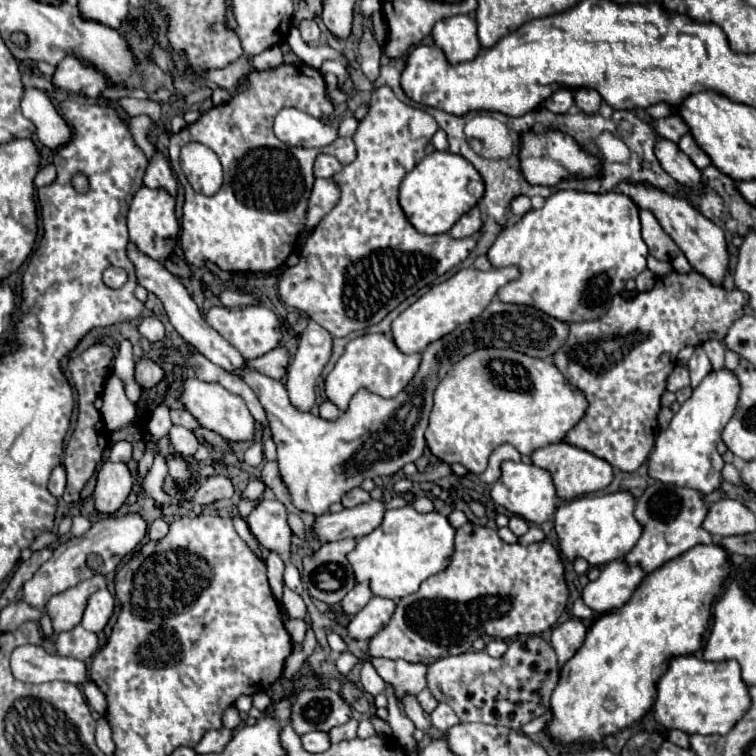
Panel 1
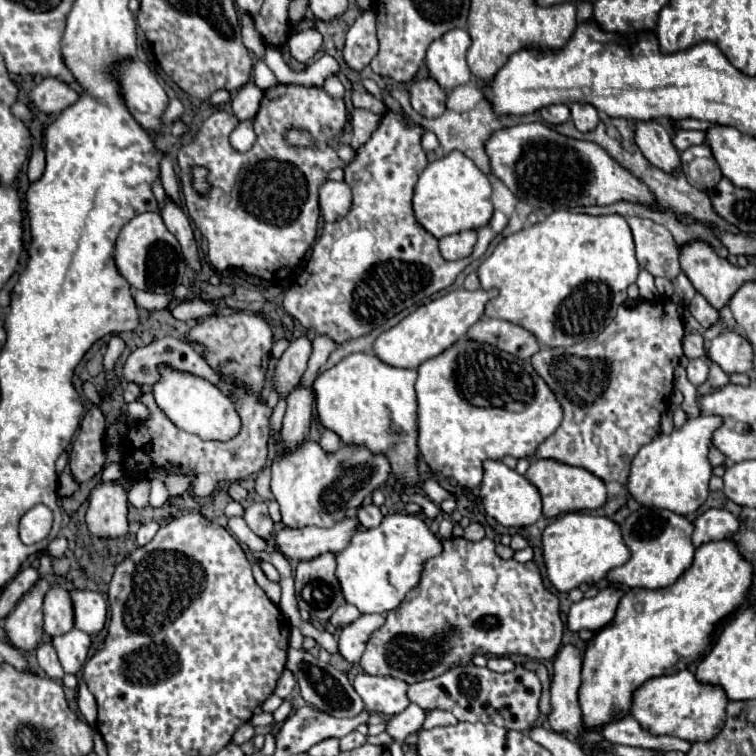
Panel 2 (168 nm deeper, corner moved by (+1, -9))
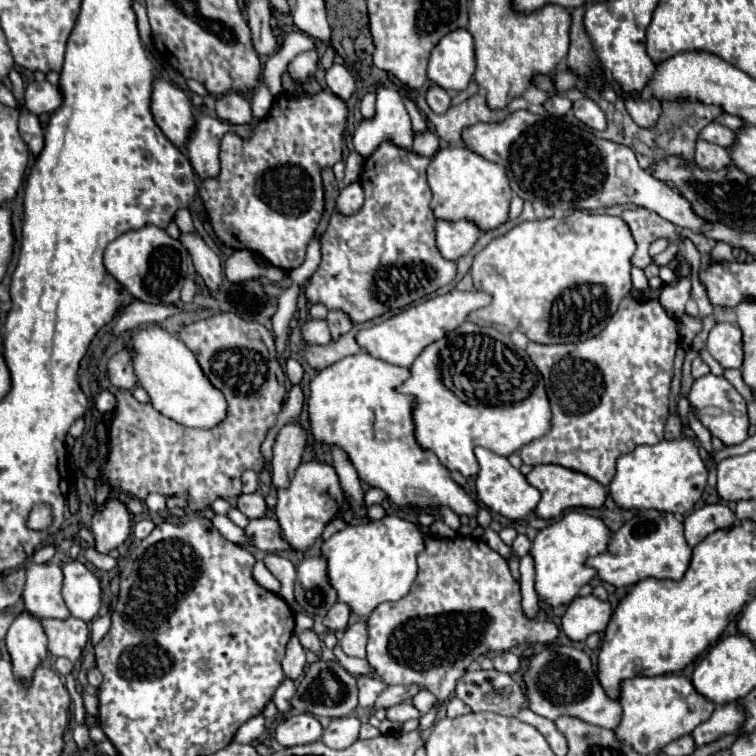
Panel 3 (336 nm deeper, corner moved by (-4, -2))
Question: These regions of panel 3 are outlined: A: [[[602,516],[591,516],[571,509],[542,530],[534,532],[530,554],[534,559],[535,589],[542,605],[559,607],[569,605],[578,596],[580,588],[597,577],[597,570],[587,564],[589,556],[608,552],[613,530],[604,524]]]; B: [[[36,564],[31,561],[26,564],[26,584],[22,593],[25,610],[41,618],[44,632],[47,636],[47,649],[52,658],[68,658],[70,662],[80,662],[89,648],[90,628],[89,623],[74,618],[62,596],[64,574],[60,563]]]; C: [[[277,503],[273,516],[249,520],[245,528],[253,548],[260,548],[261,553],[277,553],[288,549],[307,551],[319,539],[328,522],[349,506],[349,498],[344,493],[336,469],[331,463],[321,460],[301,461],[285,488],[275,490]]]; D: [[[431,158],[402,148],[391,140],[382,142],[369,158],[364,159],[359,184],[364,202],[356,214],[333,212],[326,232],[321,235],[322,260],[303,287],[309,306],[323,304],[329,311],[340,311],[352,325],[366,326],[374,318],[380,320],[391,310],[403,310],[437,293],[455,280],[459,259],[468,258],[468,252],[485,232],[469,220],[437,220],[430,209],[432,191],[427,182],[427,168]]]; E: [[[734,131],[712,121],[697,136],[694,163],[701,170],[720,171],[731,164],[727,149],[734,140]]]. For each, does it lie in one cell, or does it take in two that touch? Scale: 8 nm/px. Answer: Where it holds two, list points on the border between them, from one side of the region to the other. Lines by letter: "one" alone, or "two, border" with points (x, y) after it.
A: one
B: two, border (71, 615), (65, 619), (41, 619)
C: two, border (273, 515), (279, 524), (281, 536), (291, 548)
D: two, border (436, 221), (434, 230), (437, 249), (447, 259), (457, 262)
E: two, border (697, 139), (716, 143), (726, 149)

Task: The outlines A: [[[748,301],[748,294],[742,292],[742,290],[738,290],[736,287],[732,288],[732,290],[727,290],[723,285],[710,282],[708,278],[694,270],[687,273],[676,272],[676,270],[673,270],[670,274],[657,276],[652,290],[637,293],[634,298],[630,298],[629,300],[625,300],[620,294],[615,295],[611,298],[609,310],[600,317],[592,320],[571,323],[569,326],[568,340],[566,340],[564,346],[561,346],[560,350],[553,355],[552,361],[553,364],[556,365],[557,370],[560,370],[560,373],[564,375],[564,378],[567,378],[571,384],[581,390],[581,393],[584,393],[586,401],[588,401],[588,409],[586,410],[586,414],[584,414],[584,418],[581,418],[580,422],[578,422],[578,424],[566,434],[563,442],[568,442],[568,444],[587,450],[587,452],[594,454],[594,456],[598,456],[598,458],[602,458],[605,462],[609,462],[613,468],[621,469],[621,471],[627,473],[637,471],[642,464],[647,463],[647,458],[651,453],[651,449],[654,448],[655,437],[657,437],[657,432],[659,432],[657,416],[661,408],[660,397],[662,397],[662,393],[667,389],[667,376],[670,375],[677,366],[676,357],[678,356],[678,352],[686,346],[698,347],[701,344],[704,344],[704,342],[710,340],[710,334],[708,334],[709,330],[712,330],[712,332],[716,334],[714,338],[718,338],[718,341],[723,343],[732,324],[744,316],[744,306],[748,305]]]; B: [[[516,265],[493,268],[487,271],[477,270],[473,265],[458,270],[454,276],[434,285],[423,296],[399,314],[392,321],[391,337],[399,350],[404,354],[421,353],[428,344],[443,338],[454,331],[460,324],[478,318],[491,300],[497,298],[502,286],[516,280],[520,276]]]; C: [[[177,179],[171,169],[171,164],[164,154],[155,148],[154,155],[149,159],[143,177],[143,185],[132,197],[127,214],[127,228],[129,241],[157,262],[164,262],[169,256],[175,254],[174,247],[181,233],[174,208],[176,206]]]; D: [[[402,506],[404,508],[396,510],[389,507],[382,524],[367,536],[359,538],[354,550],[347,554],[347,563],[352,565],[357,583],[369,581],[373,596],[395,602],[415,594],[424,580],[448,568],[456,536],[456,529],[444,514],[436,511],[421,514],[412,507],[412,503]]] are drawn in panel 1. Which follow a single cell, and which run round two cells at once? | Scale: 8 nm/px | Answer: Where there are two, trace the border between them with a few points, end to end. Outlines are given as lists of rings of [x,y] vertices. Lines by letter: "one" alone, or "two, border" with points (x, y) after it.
A: one
B: one
C: two, border (143, 185), (164, 188), (174, 197)
D: one

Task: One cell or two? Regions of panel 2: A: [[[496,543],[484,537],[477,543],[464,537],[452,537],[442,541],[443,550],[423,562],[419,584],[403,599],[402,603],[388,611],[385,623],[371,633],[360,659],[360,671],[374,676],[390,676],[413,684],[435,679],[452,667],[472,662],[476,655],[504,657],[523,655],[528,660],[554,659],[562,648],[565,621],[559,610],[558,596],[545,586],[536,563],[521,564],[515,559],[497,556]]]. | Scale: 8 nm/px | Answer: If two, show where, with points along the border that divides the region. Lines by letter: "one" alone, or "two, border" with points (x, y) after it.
A: one

